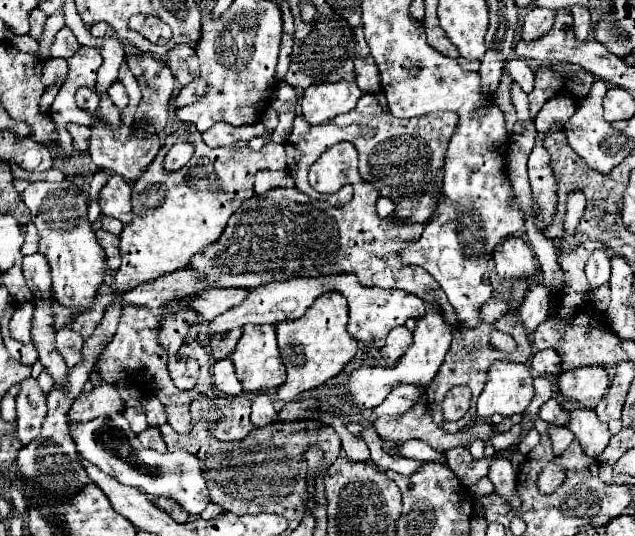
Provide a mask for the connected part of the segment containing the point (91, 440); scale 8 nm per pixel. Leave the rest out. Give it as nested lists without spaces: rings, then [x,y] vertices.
[[[121,413],[97,417],[87,423],[73,421],[69,427],[81,457],[97,465],[107,475],[115,477],[119,483],[139,487],[139,491],[155,497],[163,495],[167,499],[173,499],[189,515],[201,515],[207,507],[207,485],[197,455],[185,449],[179,449],[175,453],[157,453],[155,449],[145,449],[139,443],[137,435],[131,431],[129,421]]]

